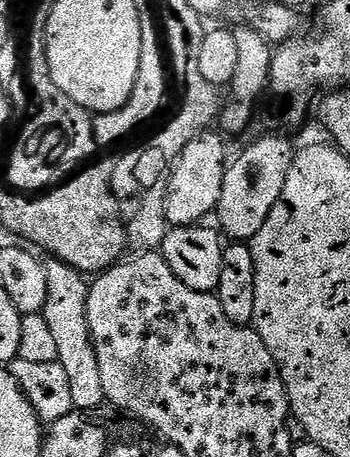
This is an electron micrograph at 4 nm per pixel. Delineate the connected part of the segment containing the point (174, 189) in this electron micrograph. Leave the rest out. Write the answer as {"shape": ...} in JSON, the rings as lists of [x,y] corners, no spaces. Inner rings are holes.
{"shape":[[[209,130],[192,142],[176,159],[170,173],[168,193],[165,198],[166,216],[169,225],[178,228],[199,225],[207,216],[211,217],[218,206],[218,198],[222,198],[222,182],[224,181],[224,140],[219,131]]]}

